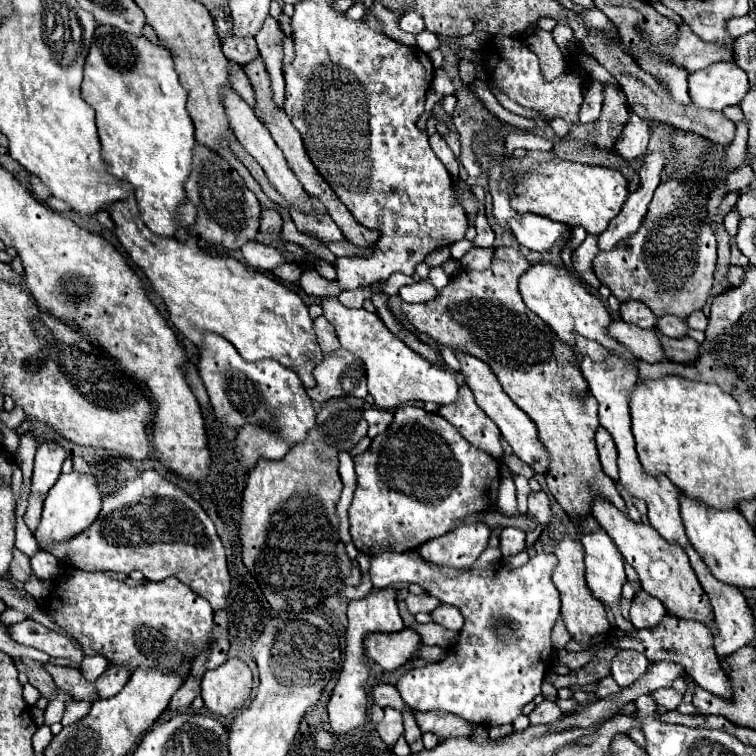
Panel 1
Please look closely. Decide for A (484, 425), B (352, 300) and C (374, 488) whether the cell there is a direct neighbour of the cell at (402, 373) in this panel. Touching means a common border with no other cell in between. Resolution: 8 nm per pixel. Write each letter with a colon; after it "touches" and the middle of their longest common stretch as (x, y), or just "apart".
A: touches (452, 403)
B: touches (346, 306)
C: touches (402, 405)

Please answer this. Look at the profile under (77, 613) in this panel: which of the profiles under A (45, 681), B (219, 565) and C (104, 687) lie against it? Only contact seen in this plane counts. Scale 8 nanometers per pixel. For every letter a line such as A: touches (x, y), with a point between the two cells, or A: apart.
A: apart
B: touches (187, 585)
C: touches (121, 665)

